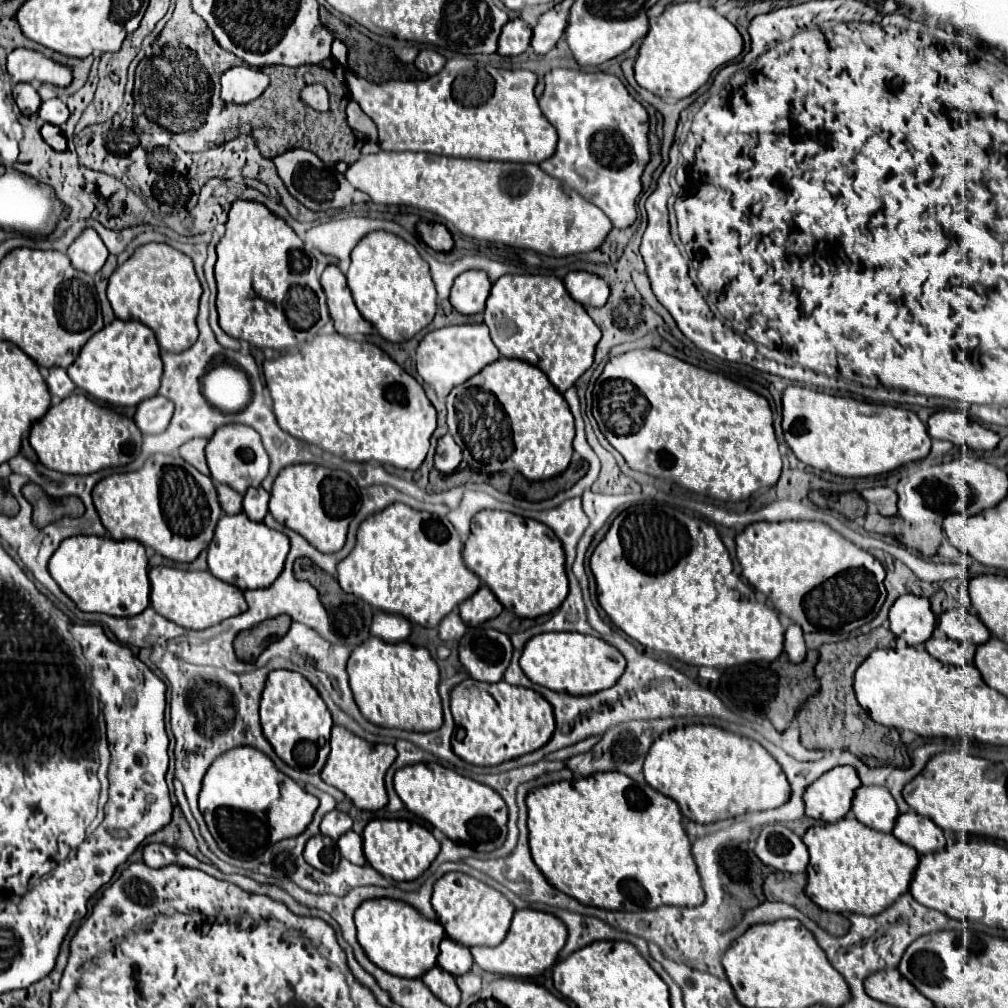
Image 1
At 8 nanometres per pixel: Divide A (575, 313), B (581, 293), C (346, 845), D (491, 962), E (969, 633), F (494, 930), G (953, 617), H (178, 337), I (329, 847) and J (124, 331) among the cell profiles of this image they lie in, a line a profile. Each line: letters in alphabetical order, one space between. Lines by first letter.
A
B
C
D
E G
F
H
I
J

